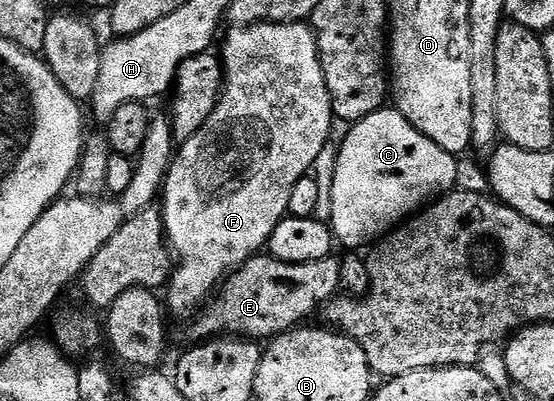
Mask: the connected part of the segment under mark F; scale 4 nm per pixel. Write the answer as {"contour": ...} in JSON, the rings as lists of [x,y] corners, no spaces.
{"contour":[[[285,21],[283,23],[261,23],[259,25],[246,25],[229,28],[228,38],[224,41],[222,64],[224,66],[224,87],[220,90],[220,102],[214,107],[210,119],[190,140],[179,146],[178,152],[173,156],[168,166],[168,176],[162,186],[162,214],[164,218],[164,236],[171,252],[184,262],[177,264],[172,271],[172,278],[168,280],[166,294],[166,309],[169,314],[187,318],[193,311],[199,310],[219,290],[222,282],[231,277],[241,265],[252,257],[257,256],[267,246],[272,237],[274,227],[289,216],[290,195],[294,195],[294,187],[298,179],[309,176],[313,172],[313,165],[322,149],[326,147],[332,136],[332,100],[326,87],[326,79],[322,75],[322,63],[316,46],[316,35],[307,24],[298,21]]]}

